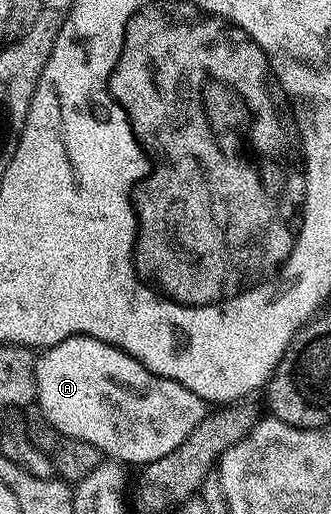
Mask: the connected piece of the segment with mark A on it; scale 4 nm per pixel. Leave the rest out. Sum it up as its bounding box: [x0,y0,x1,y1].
[35,334,208,468]

